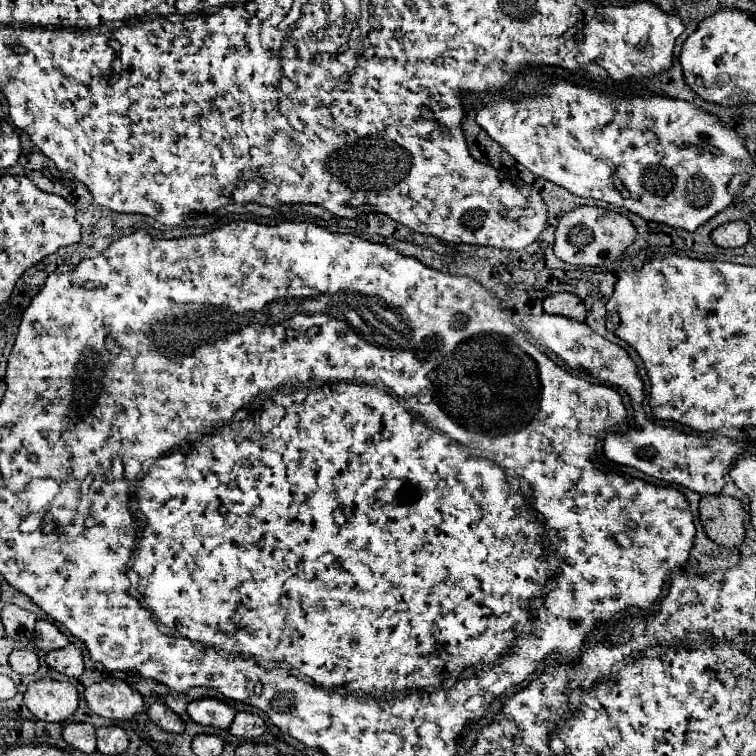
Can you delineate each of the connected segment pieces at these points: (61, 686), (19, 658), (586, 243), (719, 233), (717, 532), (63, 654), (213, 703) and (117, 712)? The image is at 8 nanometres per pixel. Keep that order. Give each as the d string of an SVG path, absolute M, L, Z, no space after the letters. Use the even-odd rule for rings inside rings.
M40 678L24 692L26 708L40 720L64 722L78 708L78 690L70 682Z
M26 648L14 650L14 652L10 654L8 664L12 666L12 670L16 670L18 674L24 674L24 676L26 676L26 674L34 674L34 672L38 670L38 666L40 666L38 656L36 656L32 650L26 650Z
M578 206L564 214L558 222L554 254L560 260L576 266L608 266L634 242L634 238L636 228L626 216L598 206Z
M728 222L728 224L722 224L718 226L714 232L712 232L712 240L716 246L722 246L722 248L738 248L738 246L744 246L748 242L748 224L746 222Z
M702 496L700 522L710 540L722 546L738 546L746 534L746 514L738 498L732 496Z
M68 644L64 648L52 650L46 654L46 664L54 670L58 670L60 674L66 676L74 676L78 678L84 672L84 660L82 660L82 652L80 648L76 648L74 644Z
M200 698L190 702L188 714L194 722L202 726L216 726L216 728L228 728L236 716L234 706L230 706L224 700L218 698Z
M106 678L84 690L90 710L98 716L110 720L126 720L136 712L142 712L144 700L138 690L134 690L124 680Z

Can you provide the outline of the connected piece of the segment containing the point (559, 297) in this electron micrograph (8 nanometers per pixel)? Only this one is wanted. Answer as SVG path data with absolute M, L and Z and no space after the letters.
M570 292L552 294L544 300L542 306L548 314L560 314L560 316L566 316L566 318L572 318L578 322L584 322L584 318L586 318L584 302L576 294L570 294Z

